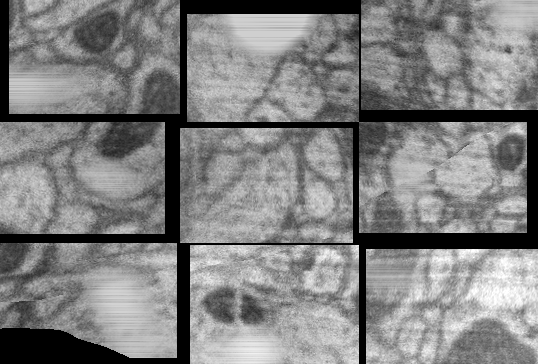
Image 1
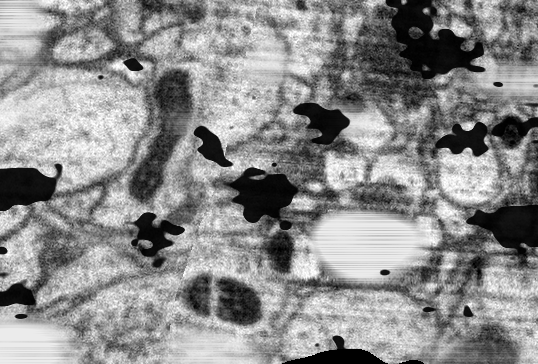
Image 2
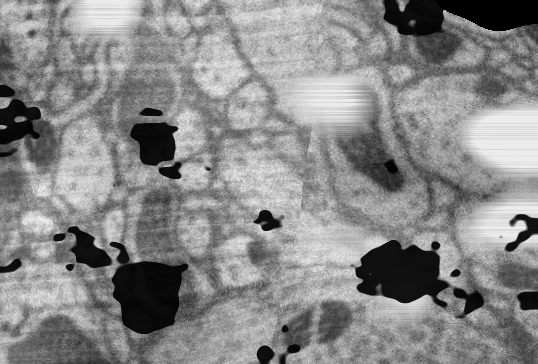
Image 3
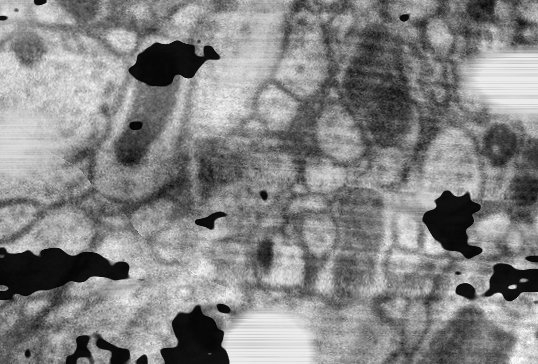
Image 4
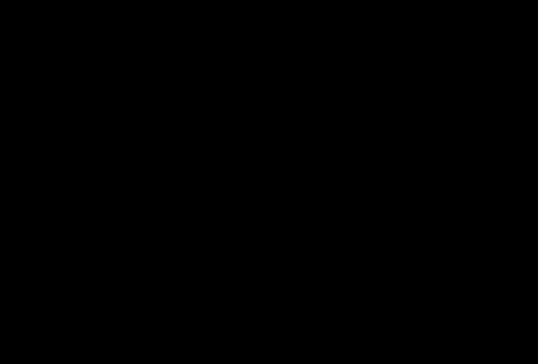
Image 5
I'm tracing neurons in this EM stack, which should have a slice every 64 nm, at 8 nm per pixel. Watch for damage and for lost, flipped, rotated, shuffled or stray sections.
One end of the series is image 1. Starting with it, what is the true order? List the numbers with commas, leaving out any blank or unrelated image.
1, 3, 4, 2

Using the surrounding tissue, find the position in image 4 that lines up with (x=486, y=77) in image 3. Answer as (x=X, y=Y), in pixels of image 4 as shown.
(x=31, y=33)

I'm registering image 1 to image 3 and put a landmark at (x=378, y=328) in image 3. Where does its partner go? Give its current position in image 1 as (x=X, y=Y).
(x=159, y=304)

